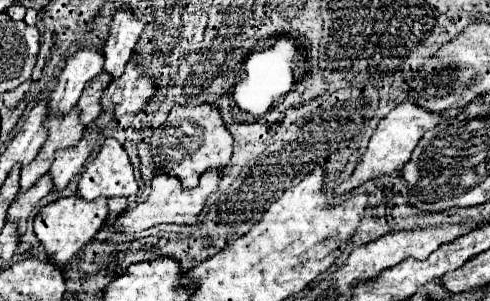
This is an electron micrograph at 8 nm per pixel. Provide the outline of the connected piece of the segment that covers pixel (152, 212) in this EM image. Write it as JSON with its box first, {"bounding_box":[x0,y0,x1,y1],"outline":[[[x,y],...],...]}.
{"bounding_box":[112,170,222,234],"outline":[[[208,170],[200,178],[200,184],[196,188],[184,190],[182,184],[180,184],[180,180],[176,180],[172,176],[166,176],[166,174],[156,174],[152,178],[152,182],[150,182],[150,188],[152,190],[150,190],[148,198],[142,204],[136,204],[132,208],[122,210],[112,224],[120,232],[126,232],[126,234],[134,234],[134,232],[140,232],[140,230],[152,228],[152,226],[158,226],[158,224],[196,224],[198,222],[198,214],[204,208],[204,202],[210,196],[210,192],[218,186],[220,176],[222,174],[218,170],[212,170],[212,172]]]}

